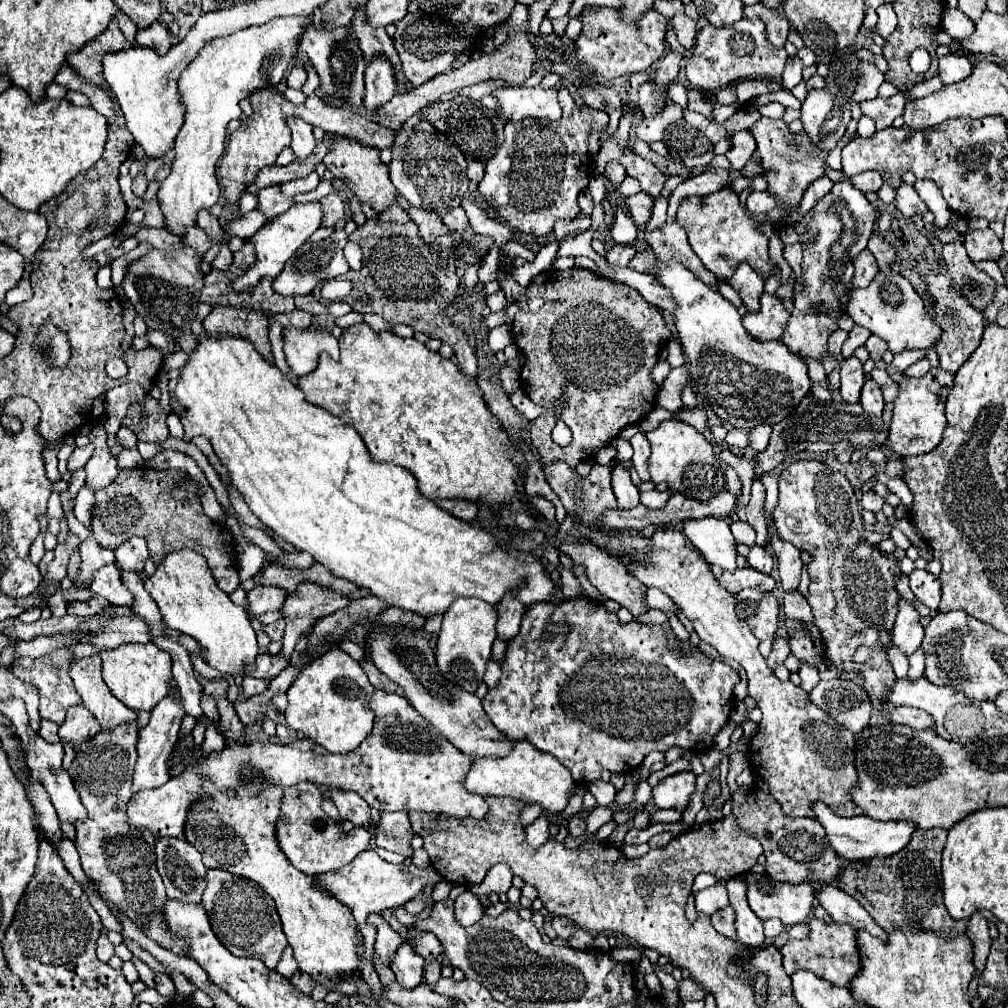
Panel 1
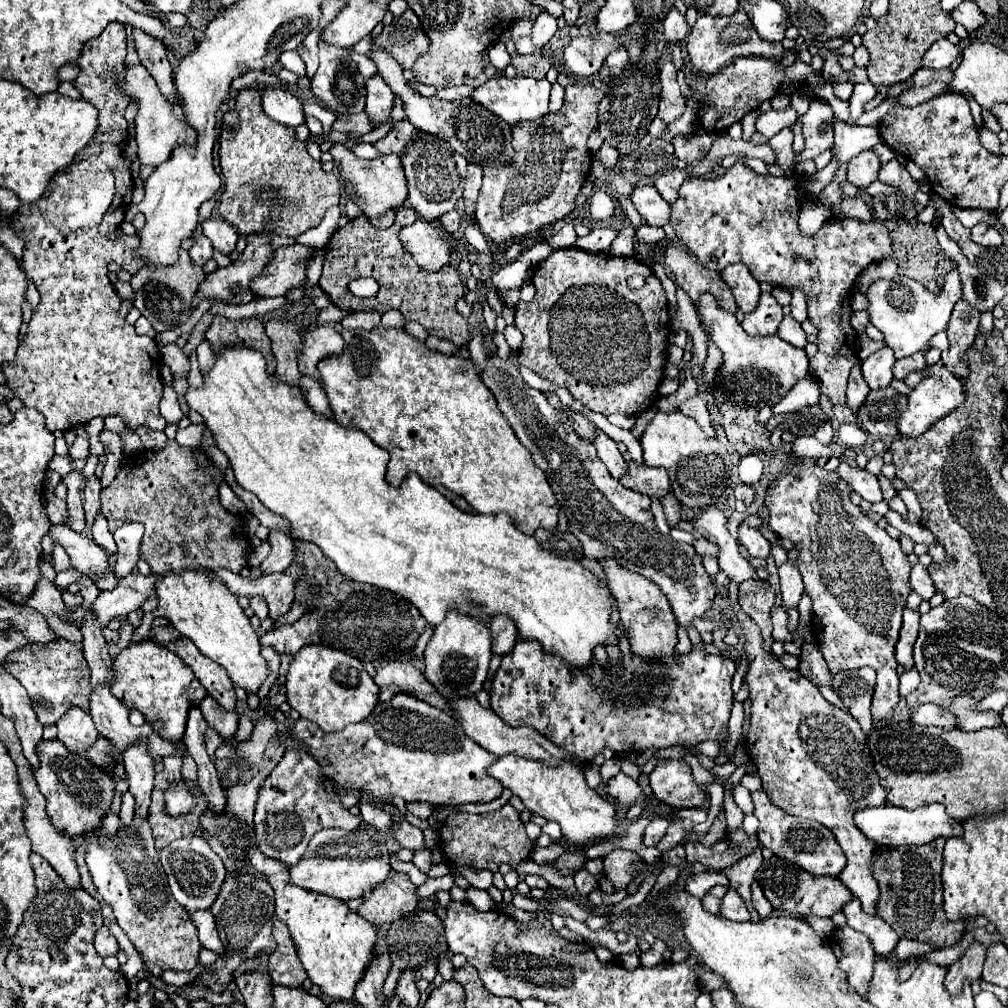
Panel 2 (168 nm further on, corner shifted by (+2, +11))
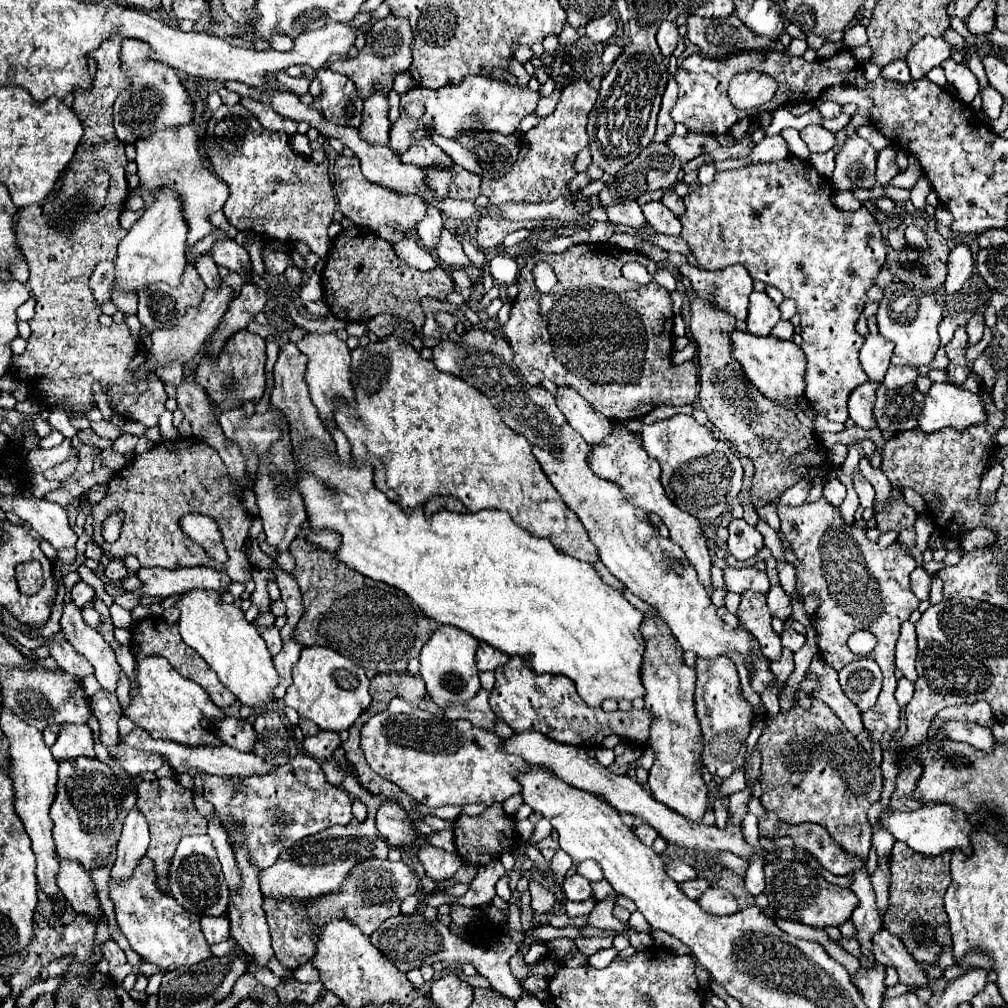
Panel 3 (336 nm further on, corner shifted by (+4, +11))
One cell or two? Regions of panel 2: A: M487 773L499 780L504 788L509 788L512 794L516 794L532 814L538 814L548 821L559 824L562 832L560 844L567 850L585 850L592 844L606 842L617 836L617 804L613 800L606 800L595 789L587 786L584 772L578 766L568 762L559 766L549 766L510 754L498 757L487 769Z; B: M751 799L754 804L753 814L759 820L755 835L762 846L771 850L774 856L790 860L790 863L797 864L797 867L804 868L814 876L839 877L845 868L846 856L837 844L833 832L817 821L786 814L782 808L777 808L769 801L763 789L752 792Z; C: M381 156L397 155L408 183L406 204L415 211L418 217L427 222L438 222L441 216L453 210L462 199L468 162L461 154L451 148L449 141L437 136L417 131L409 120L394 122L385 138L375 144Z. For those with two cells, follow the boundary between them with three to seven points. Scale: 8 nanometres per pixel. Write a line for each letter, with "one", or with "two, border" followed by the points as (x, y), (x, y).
A: one
B: one
C: two, border (418, 131), (417, 136), (405, 147), (402, 157)

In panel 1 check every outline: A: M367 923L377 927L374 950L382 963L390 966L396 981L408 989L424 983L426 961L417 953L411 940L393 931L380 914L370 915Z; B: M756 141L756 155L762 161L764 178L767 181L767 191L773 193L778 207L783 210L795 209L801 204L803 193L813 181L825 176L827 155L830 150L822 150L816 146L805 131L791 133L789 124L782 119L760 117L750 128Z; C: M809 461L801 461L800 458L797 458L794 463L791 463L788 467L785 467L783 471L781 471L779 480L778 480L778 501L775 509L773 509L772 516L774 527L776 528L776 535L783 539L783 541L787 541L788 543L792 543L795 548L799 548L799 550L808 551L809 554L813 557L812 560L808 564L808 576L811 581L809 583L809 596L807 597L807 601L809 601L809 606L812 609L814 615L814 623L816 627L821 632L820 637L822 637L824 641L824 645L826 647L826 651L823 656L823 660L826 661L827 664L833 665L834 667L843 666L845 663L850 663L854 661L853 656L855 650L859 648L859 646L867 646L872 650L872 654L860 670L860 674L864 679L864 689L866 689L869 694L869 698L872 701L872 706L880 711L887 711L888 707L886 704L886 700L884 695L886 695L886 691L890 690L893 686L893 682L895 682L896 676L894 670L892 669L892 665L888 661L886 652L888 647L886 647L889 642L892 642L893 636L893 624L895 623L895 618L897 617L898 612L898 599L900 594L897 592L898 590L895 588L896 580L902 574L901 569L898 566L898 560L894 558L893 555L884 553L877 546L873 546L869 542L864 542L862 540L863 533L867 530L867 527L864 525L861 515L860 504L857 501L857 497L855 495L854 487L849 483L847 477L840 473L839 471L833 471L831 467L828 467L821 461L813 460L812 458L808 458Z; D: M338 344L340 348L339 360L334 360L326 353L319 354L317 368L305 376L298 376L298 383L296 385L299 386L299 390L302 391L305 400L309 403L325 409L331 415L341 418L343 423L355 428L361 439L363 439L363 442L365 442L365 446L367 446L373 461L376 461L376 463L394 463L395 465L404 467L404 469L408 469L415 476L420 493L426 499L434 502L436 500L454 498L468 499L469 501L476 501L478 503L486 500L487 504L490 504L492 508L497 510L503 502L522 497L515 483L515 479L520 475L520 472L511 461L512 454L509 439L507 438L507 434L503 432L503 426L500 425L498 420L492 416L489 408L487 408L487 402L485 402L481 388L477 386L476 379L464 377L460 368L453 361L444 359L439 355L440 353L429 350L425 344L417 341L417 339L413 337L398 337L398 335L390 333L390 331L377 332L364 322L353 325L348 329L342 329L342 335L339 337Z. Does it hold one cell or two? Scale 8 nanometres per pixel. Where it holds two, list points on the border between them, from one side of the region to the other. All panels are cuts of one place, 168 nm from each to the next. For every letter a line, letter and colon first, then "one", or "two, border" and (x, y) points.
A: two, border (405, 938), (391, 956), (390, 965)
B: one
C: one
D: one

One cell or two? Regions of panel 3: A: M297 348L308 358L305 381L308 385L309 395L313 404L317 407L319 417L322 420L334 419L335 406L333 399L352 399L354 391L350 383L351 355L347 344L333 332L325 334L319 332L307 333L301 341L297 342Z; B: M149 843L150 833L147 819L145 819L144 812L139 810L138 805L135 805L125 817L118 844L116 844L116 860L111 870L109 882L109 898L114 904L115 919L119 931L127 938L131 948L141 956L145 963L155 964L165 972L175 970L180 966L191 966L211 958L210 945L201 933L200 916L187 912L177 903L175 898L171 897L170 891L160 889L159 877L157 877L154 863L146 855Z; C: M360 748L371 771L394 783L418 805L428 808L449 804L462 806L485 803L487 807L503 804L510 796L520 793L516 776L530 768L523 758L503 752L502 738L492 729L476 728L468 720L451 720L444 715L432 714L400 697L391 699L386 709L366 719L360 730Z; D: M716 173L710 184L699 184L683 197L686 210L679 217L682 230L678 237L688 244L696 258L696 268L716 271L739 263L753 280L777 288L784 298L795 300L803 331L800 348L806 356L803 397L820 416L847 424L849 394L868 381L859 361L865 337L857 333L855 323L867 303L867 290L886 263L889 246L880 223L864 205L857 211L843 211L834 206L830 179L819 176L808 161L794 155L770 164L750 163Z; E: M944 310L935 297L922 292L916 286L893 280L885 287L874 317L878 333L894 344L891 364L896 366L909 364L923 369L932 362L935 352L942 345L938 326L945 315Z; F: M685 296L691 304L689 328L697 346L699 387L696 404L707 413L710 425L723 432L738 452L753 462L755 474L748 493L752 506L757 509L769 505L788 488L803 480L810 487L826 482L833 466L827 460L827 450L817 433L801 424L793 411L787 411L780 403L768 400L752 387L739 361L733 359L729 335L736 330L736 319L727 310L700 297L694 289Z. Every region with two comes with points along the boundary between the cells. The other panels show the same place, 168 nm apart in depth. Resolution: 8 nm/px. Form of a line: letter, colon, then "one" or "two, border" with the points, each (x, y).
A: one
B: two, border (145, 855), (137, 862), (129, 876), (110, 879)
C: one
D: one
E: one
F: one

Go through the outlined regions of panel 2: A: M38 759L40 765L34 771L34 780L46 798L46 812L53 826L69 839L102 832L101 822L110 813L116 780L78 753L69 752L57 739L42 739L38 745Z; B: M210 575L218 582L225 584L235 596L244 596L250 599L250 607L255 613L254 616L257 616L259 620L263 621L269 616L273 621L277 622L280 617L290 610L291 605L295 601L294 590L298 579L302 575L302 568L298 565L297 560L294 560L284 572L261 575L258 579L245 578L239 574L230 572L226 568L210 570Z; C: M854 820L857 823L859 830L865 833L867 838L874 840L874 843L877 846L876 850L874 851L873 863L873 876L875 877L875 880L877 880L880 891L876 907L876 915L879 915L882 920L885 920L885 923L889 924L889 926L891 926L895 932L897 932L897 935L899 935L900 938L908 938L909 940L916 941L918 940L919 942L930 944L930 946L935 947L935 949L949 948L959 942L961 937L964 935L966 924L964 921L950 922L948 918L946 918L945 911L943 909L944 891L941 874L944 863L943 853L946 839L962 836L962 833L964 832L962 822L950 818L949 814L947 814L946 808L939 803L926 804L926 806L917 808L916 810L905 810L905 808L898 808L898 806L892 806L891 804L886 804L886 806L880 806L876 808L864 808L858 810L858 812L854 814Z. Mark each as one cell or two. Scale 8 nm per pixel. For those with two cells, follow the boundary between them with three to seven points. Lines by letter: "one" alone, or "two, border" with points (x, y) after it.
A: one
B: two, border (249, 598), (253, 595), (261, 596), (267, 605), (268, 615)
C: two, border (945, 839), (937, 838), (928, 843), (915, 846), (877, 846)

